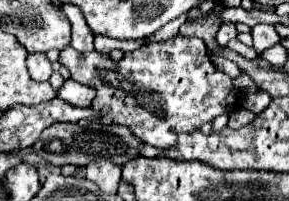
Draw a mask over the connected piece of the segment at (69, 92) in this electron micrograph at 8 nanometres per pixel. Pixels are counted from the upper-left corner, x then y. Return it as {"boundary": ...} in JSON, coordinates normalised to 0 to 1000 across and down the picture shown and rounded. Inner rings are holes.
{"boundary":[[[253,393],[225,403],[225,423],[211,433],[204,453],[204,483],[218,502],[232,502],[239,522],[253,532],[308,532],[322,483],[329,483],[329,443],[322,433],[294,433],[294,423],[273,423],[260,413]]]}

